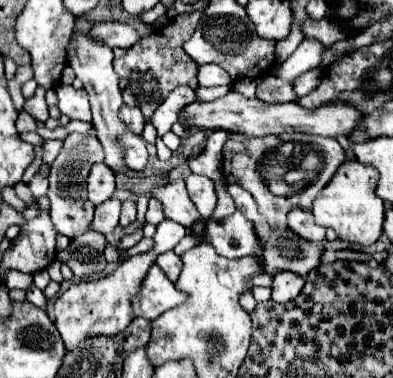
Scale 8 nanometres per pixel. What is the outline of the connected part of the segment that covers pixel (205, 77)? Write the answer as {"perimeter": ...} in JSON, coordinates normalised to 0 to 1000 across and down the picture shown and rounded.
{"perimeter":[[[552,169],[506,175],[506,228],[562,228],[562,222],[588,222],[583,196],[562,175]]]}

